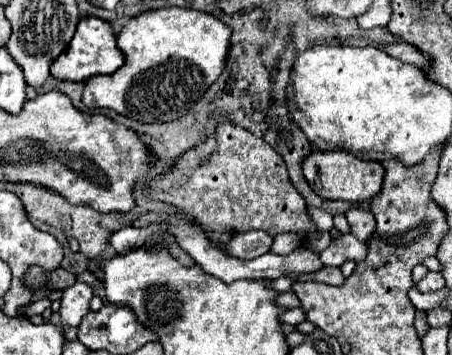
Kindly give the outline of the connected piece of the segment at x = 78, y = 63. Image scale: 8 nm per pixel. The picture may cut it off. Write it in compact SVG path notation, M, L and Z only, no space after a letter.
M83 17L77 25L77 31L69 47L53 61L51 75L63 81L87 81L93 75L115 73L121 65L123 65L123 53L115 43L115 33L109 21L103 21L97 17Z

